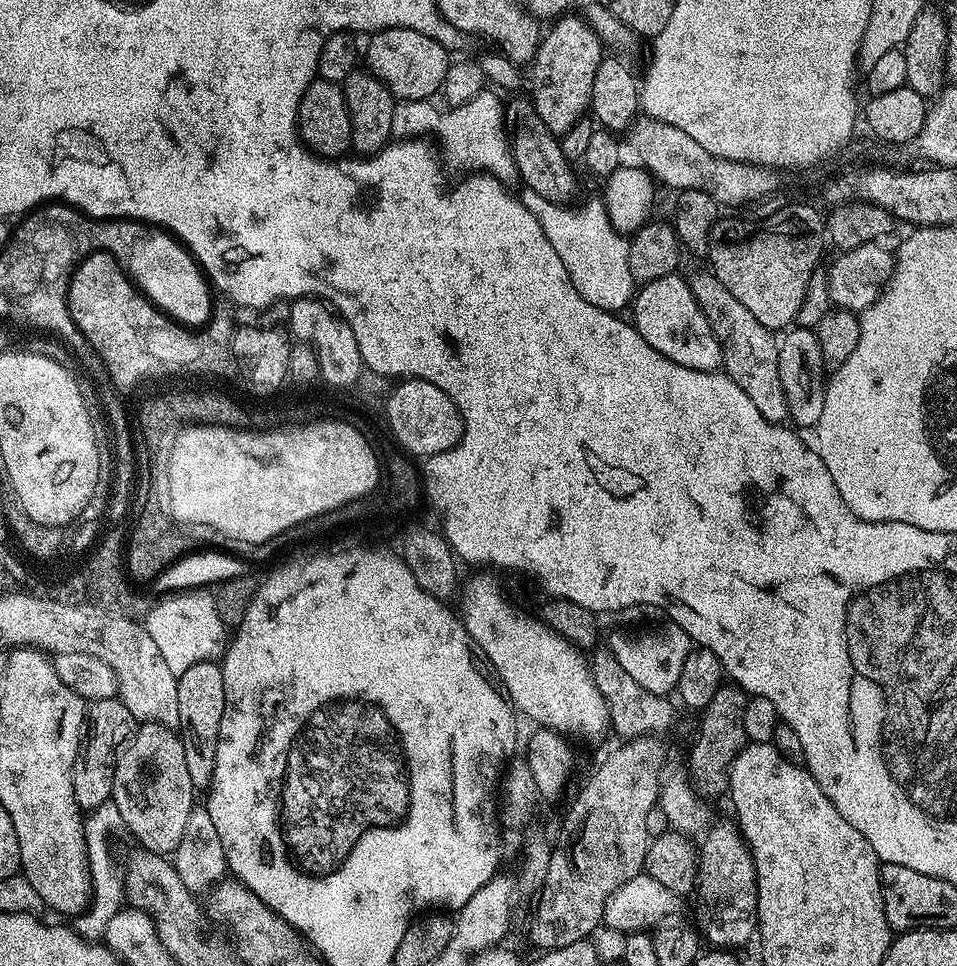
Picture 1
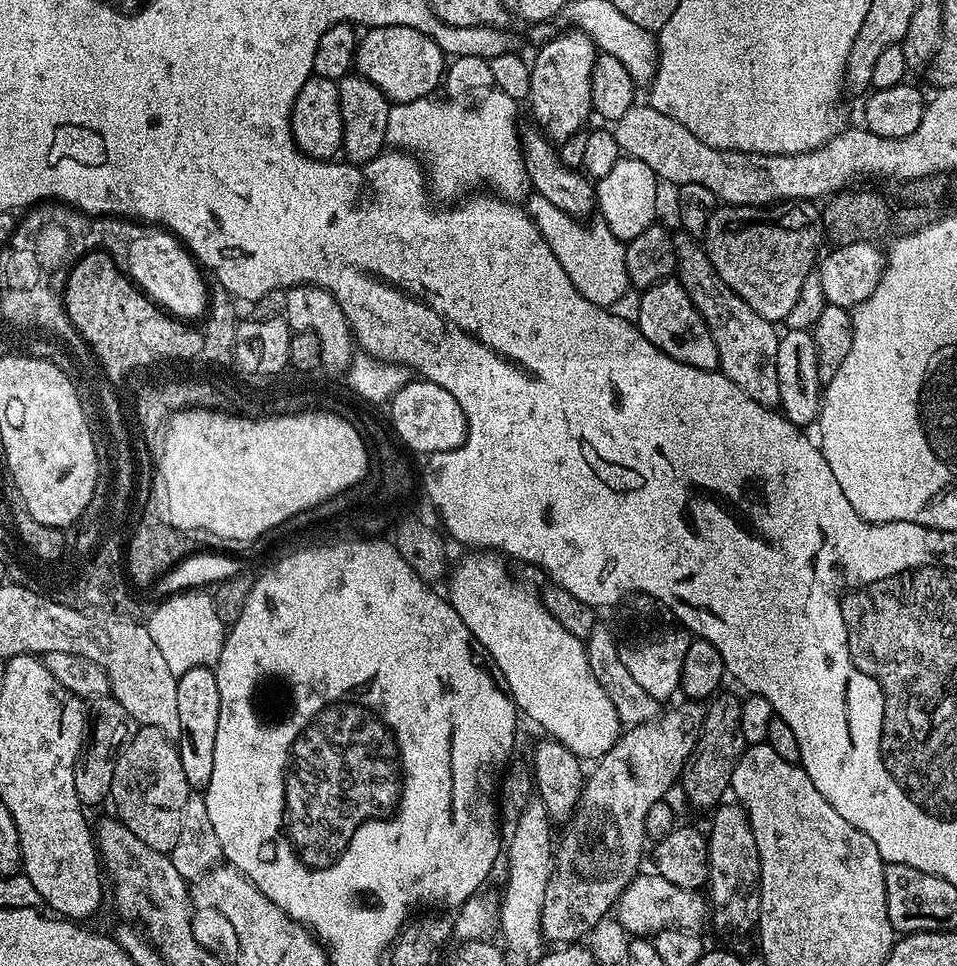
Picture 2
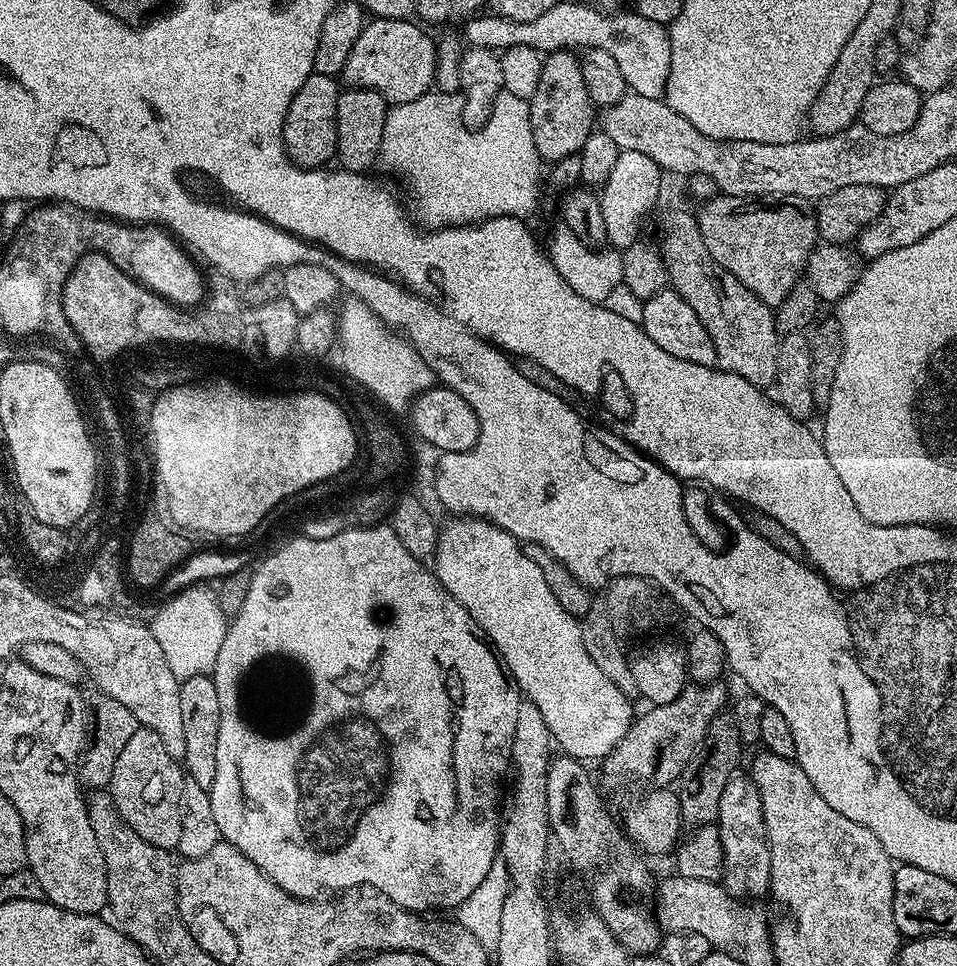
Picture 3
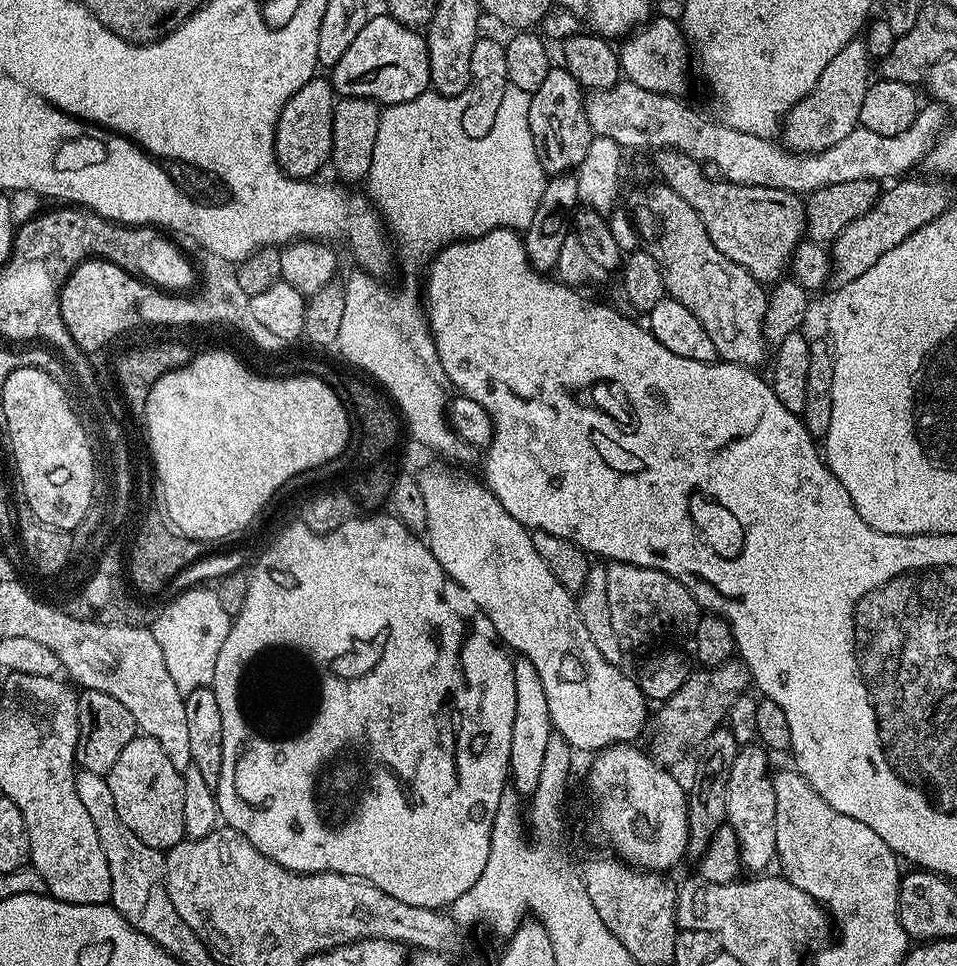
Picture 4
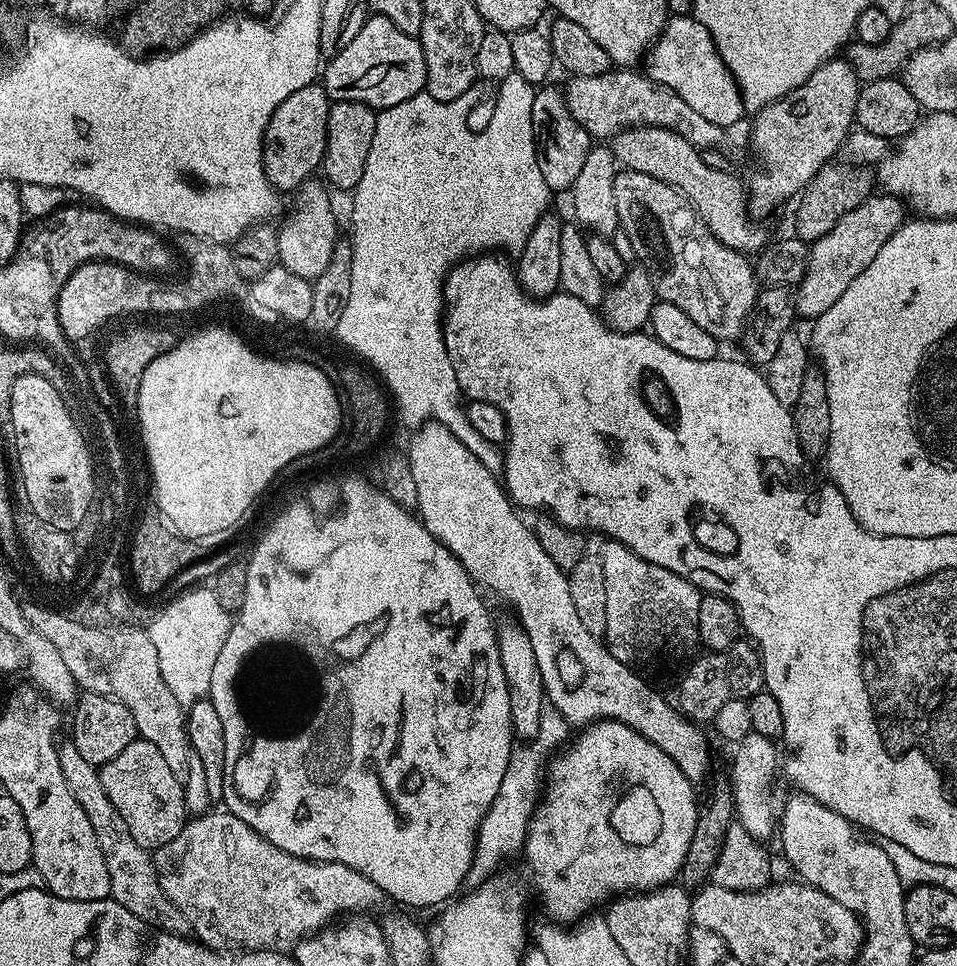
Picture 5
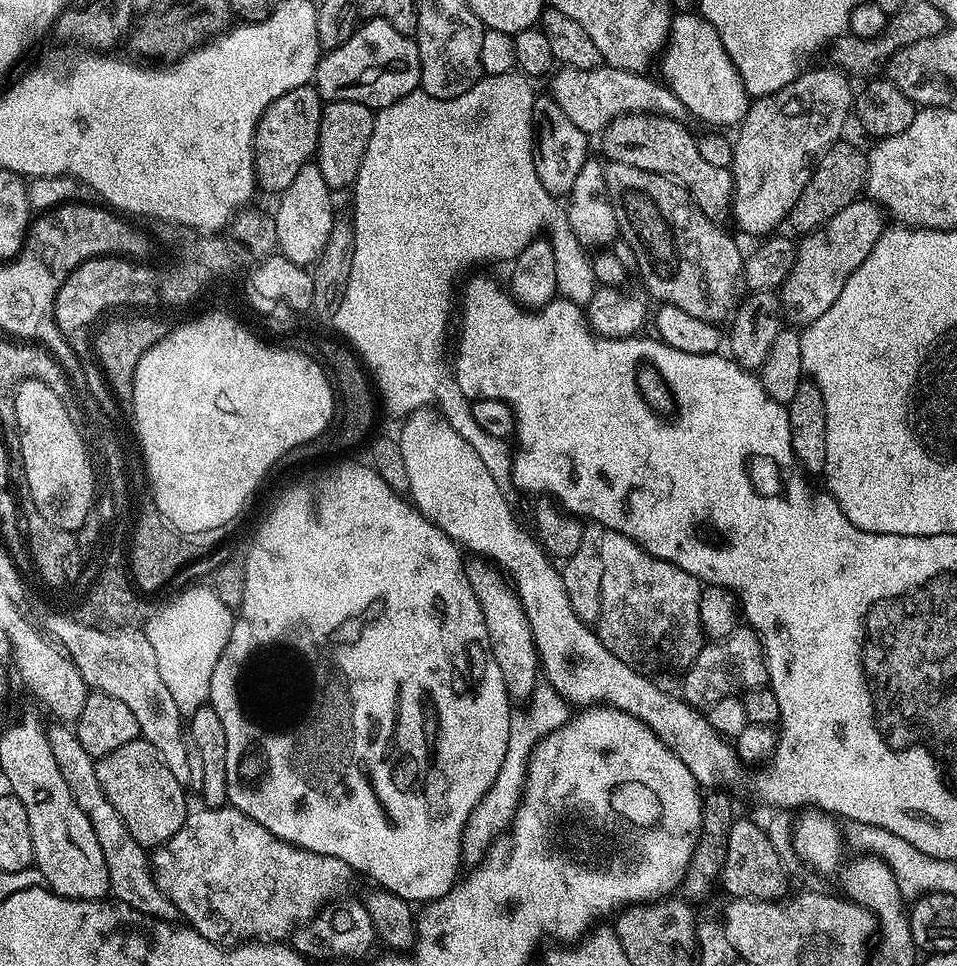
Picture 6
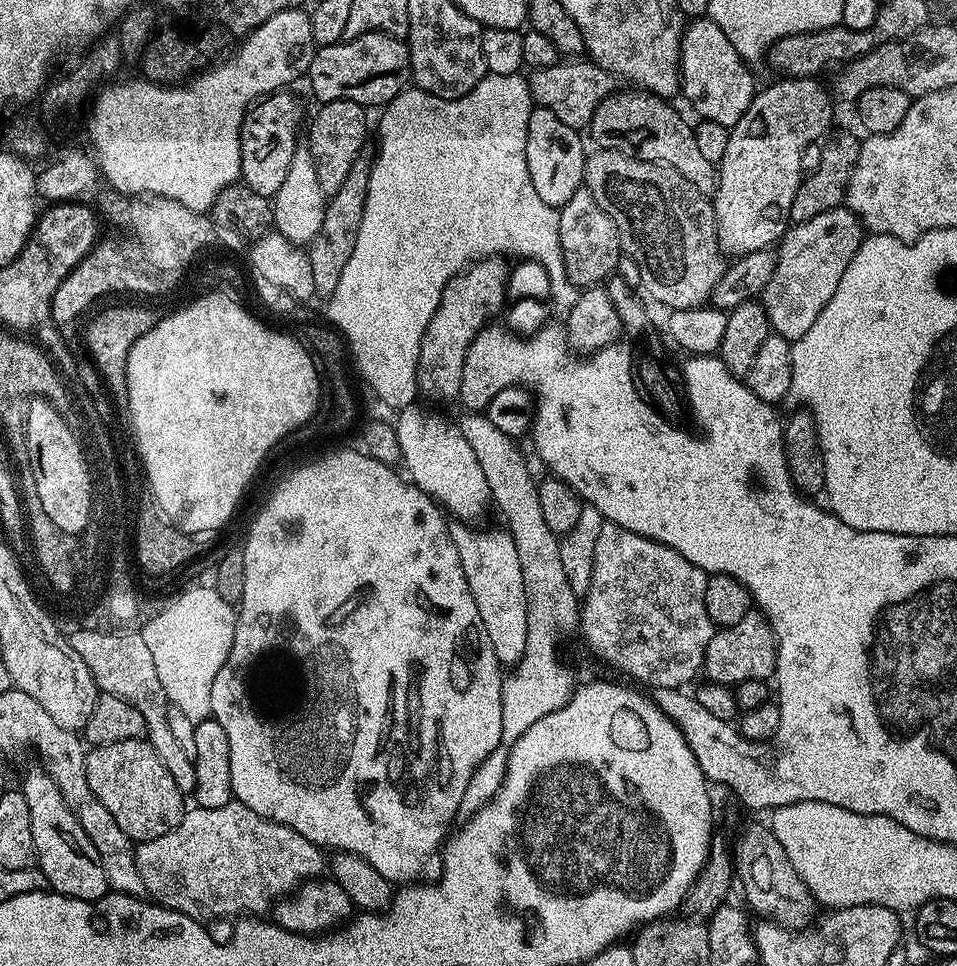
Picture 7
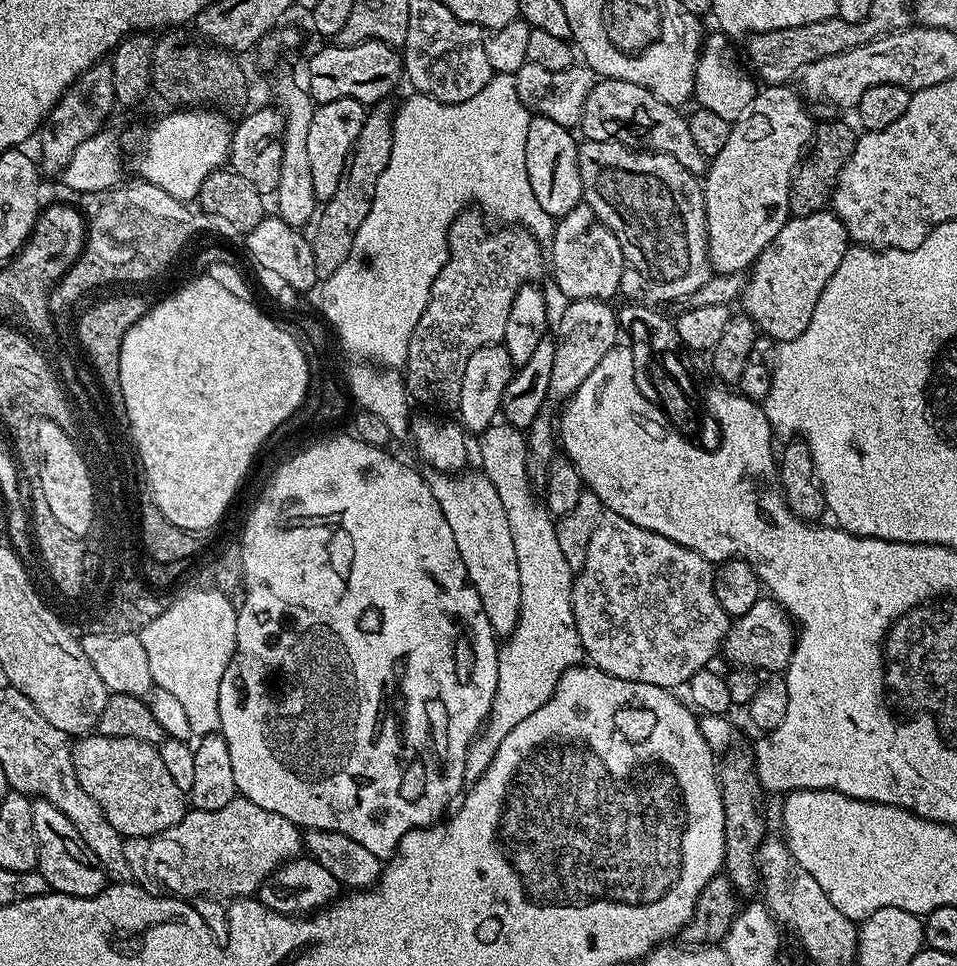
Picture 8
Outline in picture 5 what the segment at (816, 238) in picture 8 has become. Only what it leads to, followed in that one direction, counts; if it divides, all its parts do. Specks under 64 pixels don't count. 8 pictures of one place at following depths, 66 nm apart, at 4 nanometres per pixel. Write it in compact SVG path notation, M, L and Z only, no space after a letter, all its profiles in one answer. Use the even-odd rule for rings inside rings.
M873 194L863 200L850 214L842 214L838 222L834 222L834 230L830 234L822 234L822 238L811 241L808 250L808 264L805 274L794 292L794 312L797 317L815 318L826 314L842 293L870 262L878 255L878 250L886 246L888 239L906 222L906 208L901 201L887 194Z

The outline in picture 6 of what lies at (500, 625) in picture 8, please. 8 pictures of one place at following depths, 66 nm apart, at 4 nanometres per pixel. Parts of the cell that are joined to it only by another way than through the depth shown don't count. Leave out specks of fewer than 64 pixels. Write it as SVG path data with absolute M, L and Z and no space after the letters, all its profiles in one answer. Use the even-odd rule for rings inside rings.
M487 559L473 560L476 561L473 564L471 561L467 565L468 577L474 590L474 598L478 598L478 606L482 606L494 662L498 662L498 670L502 670L502 678L509 697L516 702L527 701L533 689L538 686L536 672L538 676L538 671L541 669L540 654L532 640L532 623L526 618L526 610L509 577L495 563Z

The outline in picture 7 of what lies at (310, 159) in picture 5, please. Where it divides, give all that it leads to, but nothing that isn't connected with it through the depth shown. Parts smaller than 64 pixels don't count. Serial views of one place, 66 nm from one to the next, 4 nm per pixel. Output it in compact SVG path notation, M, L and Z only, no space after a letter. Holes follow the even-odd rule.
M292 90L281 91L275 98L261 99L245 112L240 127L240 180L247 188L254 190L254 194L271 198L278 194L282 182L286 182L286 173L298 147L296 135L302 132L300 119L303 116L304 108Z

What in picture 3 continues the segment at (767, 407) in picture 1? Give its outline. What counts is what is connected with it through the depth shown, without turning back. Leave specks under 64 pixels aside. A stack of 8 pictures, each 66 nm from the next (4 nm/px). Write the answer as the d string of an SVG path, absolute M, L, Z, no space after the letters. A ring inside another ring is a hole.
M676 212L664 224L664 241L659 241L658 247L668 267L668 279L673 292L686 302L690 302L690 310L702 318L702 326L706 326L706 334L716 347L716 367L724 372L733 372L746 382L750 382L758 389L768 390L775 385L778 374L778 350L780 349L780 336L776 330L776 318L773 309L763 304L754 293L746 290L734 274L730 274L718 262L714 262L714 254L706 250L706 242L702 238L699 219L688 212Z

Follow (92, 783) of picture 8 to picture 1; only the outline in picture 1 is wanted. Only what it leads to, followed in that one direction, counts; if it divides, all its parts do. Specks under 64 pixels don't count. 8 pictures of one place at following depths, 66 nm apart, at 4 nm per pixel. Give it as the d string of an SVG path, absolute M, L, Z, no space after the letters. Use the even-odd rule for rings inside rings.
M141 723L116 757L111 803L118 806L120 823L143 851L167 857L176 851L186 820L194 807L194 789L186 770L186 754L176 728Z

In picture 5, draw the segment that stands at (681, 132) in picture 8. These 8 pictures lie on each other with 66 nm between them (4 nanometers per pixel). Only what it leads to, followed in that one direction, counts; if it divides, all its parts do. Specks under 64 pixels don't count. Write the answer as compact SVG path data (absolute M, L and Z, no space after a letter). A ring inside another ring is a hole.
M629 126L611 137L610 147L616 156L617 165L630 172L650 174L671 188L677 188L685 200L696 209L702 222L718 238L735 252L756 254L765 247L764 232L759 228L748 209L746 184L732 170L716 170L706 166L701 149L696 148L682 134L658 126Z

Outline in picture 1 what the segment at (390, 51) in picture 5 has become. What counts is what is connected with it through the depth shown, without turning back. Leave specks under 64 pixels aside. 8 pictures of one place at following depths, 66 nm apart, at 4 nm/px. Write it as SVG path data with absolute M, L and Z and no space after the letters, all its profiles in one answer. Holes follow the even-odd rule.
M384 28L369 40L372 41L368 44L367 71L377 76L393 96L400 100L426 100L440 92L440 84L446 78L450 63L450 52L438 42L434 42L434 38L426 38L426 34L418 34L418 30L413 28Z

